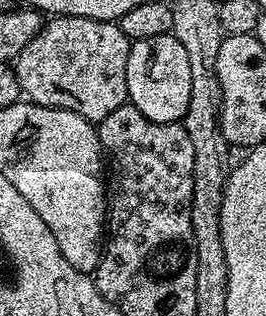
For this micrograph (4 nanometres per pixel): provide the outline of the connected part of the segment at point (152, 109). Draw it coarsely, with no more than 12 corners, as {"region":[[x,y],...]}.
{"region":[[173,32],[131,44],[126,96],[156,123],[192,99],[188,54]]}

